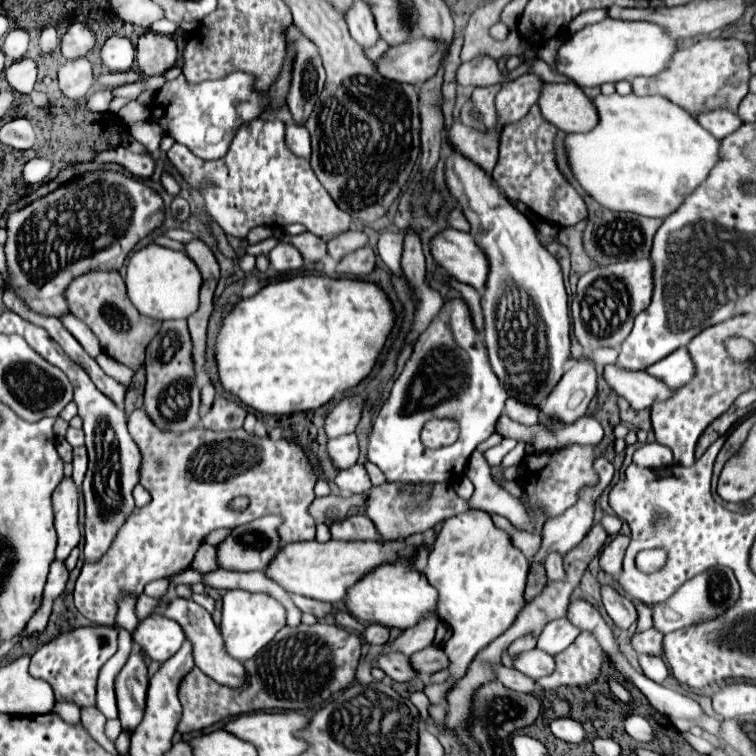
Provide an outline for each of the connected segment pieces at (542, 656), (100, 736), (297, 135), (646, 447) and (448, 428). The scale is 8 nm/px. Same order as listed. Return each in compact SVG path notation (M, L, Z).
M533 648L513 656L513 668L531 678L541 678L553 672L553 656L549 656L547 652L541 652L539 648Z
M83 708L83 728L107 750L107 752L113 752L117 754L113 742L103 734L103 726L105 726L105 720L101 720L101 712L95 710L95 708Z
M287 124L285 126L285 144L295 156L301 156L301 158L309 158L311 156L309 132L299 124Z
M651 442L651 444L643 444L641 448L635 450L633 454L633 464L641 466L641 468L665 468L673 464L673 454L669 452L669 448Z
M429 420L421 432L421 442L425 448L443 448L457 440L459 428L453 420Z

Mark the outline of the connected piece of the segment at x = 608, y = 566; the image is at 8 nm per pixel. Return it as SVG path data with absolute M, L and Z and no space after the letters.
M617 534L607 546L605 550L601 552L601 558L599 558L599 564L601 568L611 574L611 576L617 576L621 572L621 564L623 564L623 556L625 556L625 550L629 546L629 536L623 536L623 534Z

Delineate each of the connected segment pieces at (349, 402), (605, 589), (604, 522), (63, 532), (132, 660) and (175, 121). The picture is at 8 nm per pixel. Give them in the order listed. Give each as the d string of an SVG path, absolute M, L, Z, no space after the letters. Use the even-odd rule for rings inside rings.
M349 396L341 400L325 420L325 432L329 438L349 434L357 428L365 400L361 396Z
M601 586L601 596L603 596L603 606L607 614L613 618L613 622L619 628L629 628L637 620L637 610L633 602L627 600L617 590L613 590L611 586Z
M603 516L601 518L601 522L599 522L603 528L605 528L605 532L607 534L611 534L611 536L615 536L617 532L619 532L619 528L621 528L621 520L617 518L617 516Z
M63 478L53 492L53 512L57 530L57 560L65 560L69 552L79 544L79 492L71 478Z
M133 644L133 652L115 680L115 694L119 706L119 720L123 730L135 730L143 720L145 712L145 694L149 686L147 666L141 654L141 648Z
M235 72L225 80L203 82L195 86L187 84L185 76L177 76L157 90L149 110L151 122L159 124L175 142L187 146L203 160L217 160L225 156L237 128L261 116L263 100L253 88L253 76L247 76L245 72Z

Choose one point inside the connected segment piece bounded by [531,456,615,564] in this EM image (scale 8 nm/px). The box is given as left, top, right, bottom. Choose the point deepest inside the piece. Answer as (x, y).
(561, 533)

